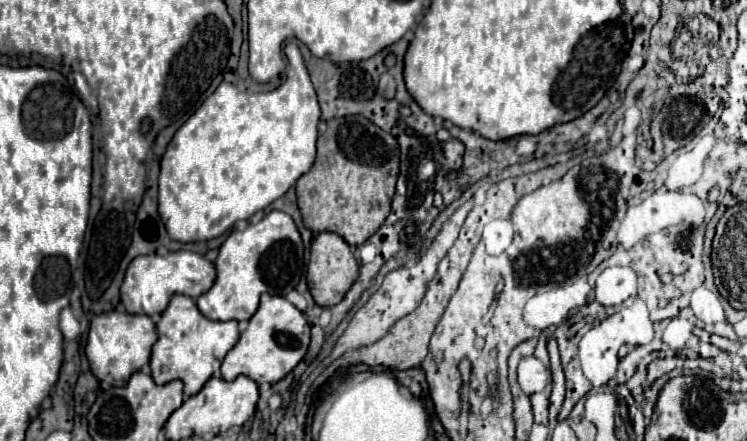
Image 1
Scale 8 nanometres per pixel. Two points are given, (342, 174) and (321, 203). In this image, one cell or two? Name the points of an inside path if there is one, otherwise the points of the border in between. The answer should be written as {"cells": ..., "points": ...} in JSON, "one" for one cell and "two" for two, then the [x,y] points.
{"cells":"one","points":[[331,189]]}

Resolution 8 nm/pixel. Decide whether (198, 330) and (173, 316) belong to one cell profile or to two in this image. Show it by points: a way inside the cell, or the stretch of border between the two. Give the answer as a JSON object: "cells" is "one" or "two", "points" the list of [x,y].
{"cells":"one","points":[[195,325]]}

